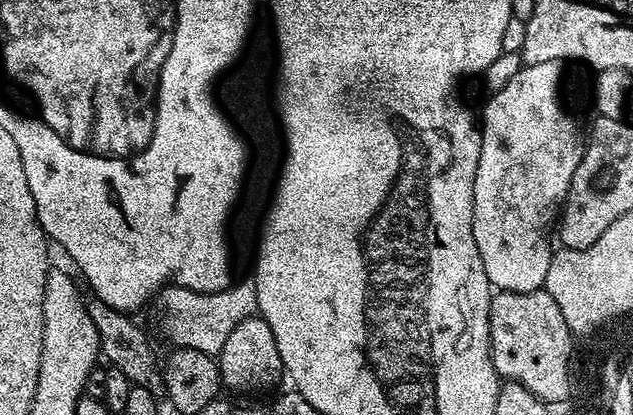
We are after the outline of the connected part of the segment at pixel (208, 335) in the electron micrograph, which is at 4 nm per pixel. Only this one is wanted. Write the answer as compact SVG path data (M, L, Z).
M238 279L218 292L196 292L176 286L166 286L159 293L161 300L161 328L170 345L191 350L203 350L203 354L216 357L223 350L231 330L257 312L257 299L252 279Z

